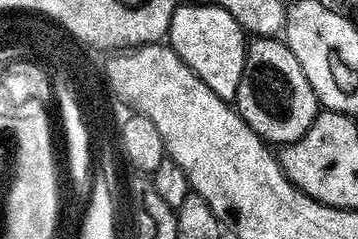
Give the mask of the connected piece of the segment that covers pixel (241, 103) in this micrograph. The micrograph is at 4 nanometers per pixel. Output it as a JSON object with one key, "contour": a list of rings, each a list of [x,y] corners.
{"contour":[[[261,38],[256,41],[257,45],[252,45],[251,60],[257,64],[262,64],[265,68],[270,68],[277,76],[282,76],[289,83],[289,92],[249,92],[238,95],[235,101],[236,111],[239,113],[242,120],[248,124],[249,129],[256,136],[260,136],[265,141],[266,145],[284,146],[286,144],[294,144],[299,142],[309,132],[309,127],[312,126],[315,117],[319,112],[317,96],[313,92],[311,82],[307,82],[307,74],[303,74],[303,66],[299,66],[299,58],[295,58],[295,54],[289,49],[288,44],[277,38]]]}

